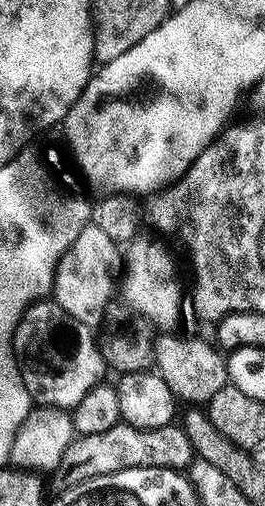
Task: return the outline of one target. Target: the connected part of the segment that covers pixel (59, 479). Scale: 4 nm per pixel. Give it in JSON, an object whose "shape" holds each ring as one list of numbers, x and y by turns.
{"shape":[[120,422,103,433,74,438,67,445,67,453,63,453,63,461,59,461,51,479,57,489,64,489,88,479,103,477,107,473,119,473,123,469,136,467,166,467,172,471,184,472,194,458,195,452,184,426,170,425,144,431]]}

